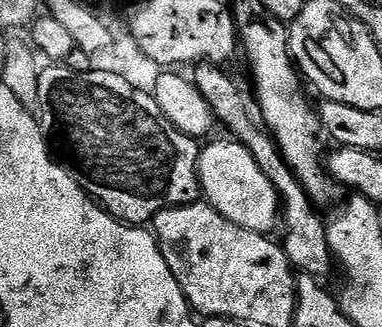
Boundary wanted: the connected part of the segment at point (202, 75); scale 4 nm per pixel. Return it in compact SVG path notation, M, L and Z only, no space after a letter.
M200 62L194 68L194 71L191 79L199 93L210 105L216 120L229 129L230 133L228 134L234 140L245 145L247 151L251 151L251 155L255 159L255 163L259 163L263 175L267 175L267 179L271 179L271 183L277 189L277 196L283 202L283 225L289 228L289 234L286 235L285 241L283 240L283 248L287 259L293 265L294 270L310 277L325 279L325 276L332 269L335 269L333 252L327 243L326 222L323 217L321 221L320 215L317 214L320 212L315 208L309 194L301 186L299 178L294 175L291 167L285 162L285 157L281 154L277 142L266 130L259 129L257 131L238 87L225 73L224 68L214 65L212 62Z

